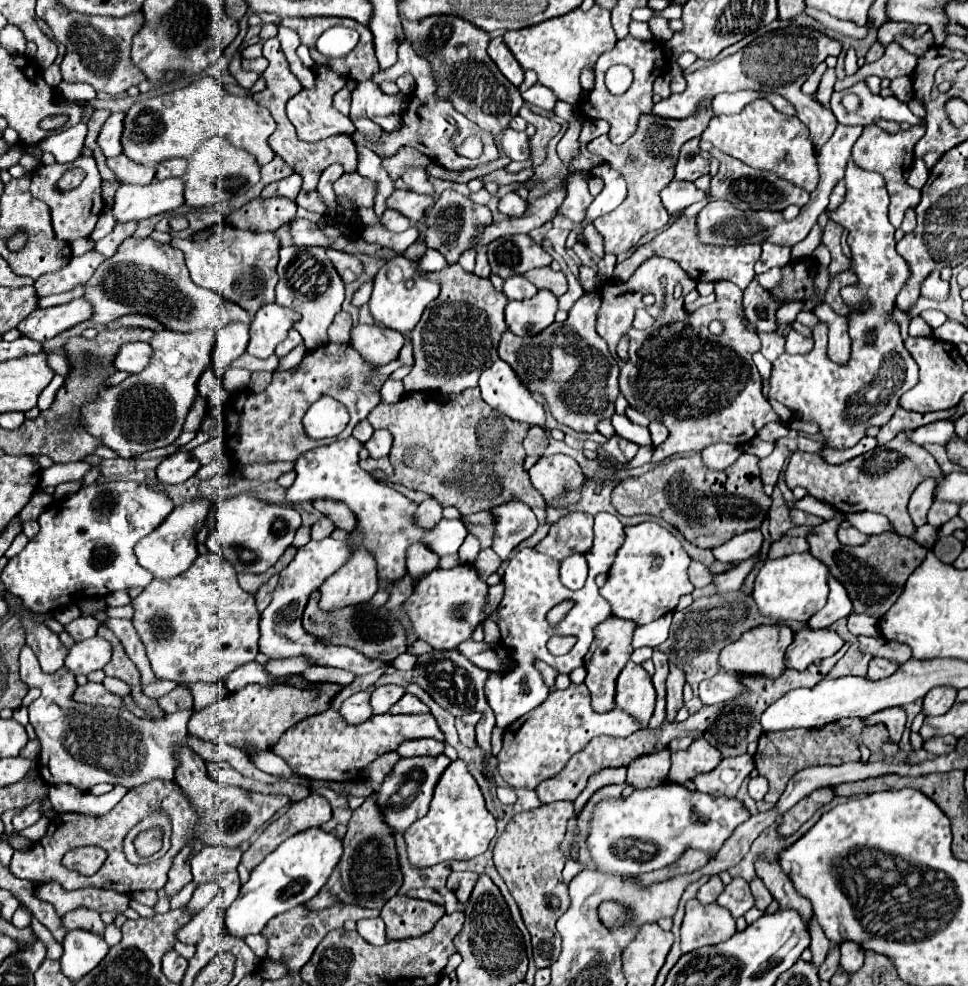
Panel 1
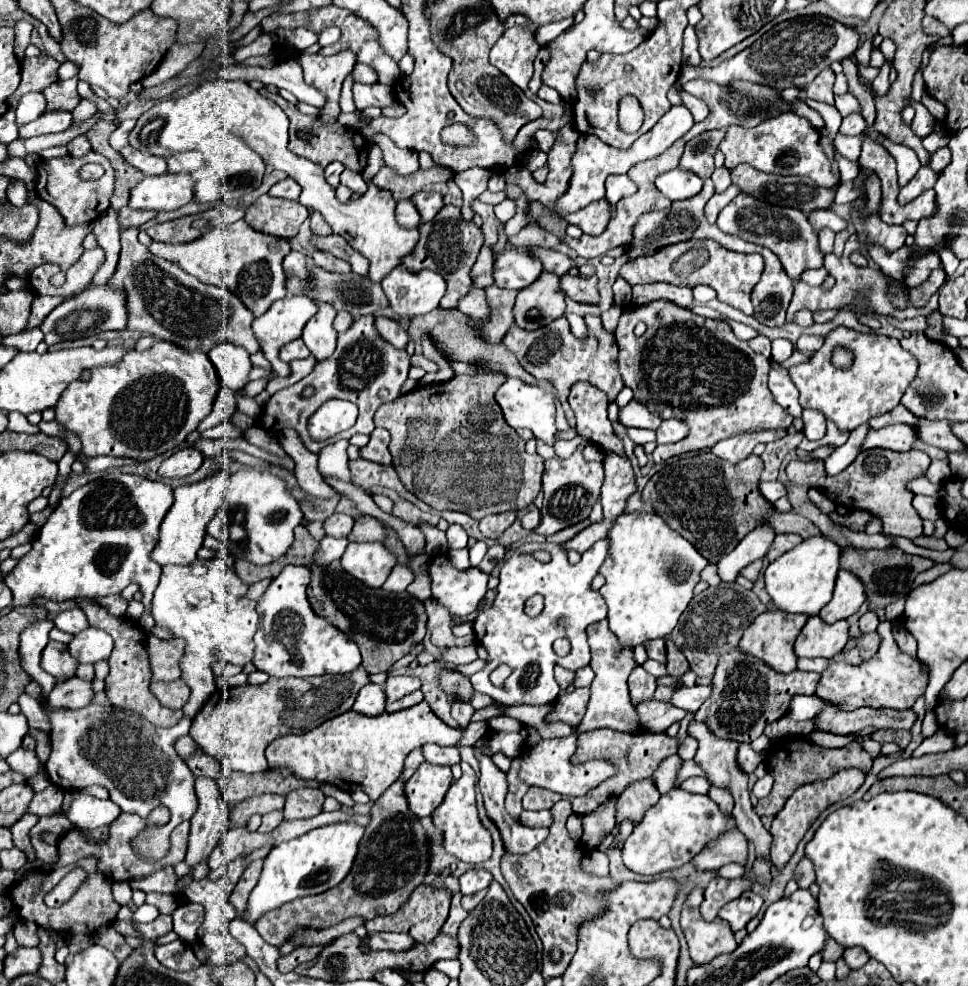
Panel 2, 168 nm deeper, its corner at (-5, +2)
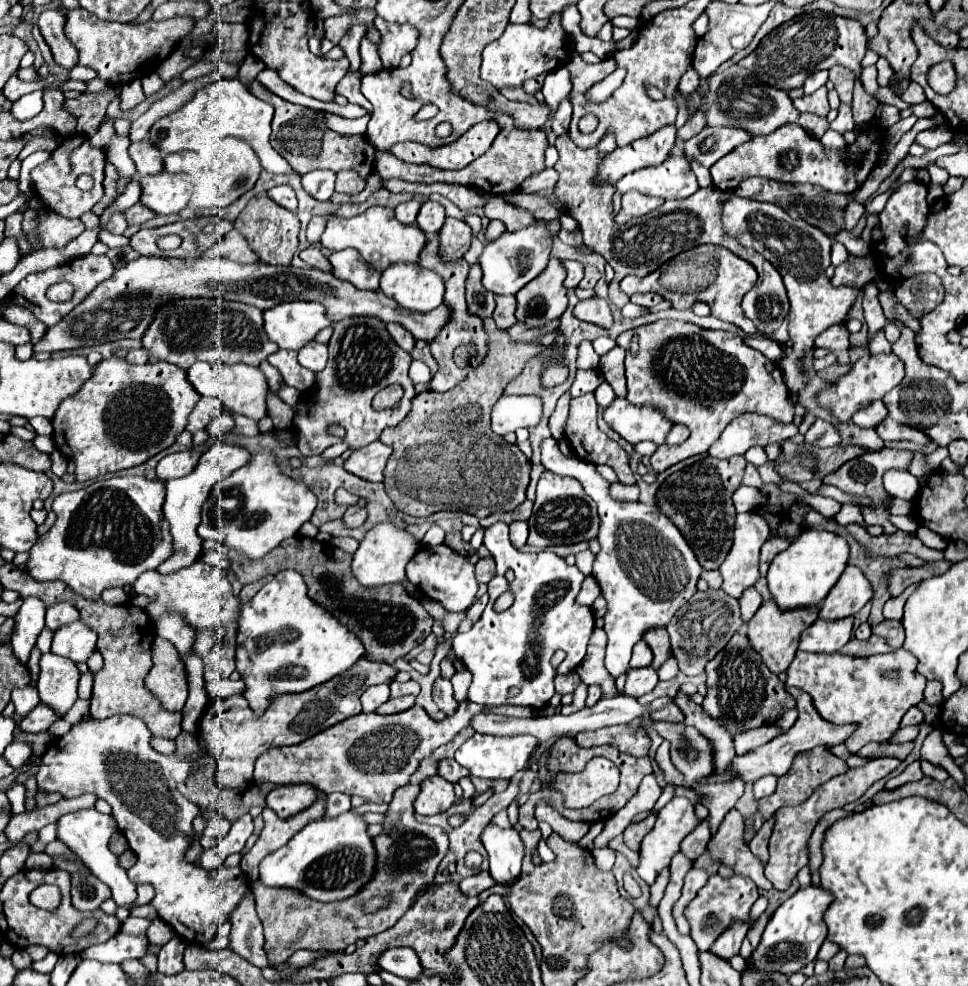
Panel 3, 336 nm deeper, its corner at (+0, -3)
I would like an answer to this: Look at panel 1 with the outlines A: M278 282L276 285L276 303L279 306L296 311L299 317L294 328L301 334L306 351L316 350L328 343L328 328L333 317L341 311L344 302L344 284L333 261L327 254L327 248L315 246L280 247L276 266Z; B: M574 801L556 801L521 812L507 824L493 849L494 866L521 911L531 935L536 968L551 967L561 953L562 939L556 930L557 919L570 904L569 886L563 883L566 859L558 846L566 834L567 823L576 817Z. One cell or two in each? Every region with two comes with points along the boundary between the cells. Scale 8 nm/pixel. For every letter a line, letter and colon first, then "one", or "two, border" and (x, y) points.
A: one
B: one

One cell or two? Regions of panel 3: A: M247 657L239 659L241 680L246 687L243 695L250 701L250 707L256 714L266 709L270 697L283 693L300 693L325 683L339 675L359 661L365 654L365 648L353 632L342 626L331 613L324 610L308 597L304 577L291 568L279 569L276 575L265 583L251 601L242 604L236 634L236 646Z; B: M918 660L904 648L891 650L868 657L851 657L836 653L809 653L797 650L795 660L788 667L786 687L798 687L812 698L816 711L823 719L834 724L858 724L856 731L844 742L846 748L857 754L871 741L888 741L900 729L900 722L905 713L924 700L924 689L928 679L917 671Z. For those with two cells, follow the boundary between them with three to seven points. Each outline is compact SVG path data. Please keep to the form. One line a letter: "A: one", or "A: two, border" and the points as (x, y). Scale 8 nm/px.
A: one
B: one

